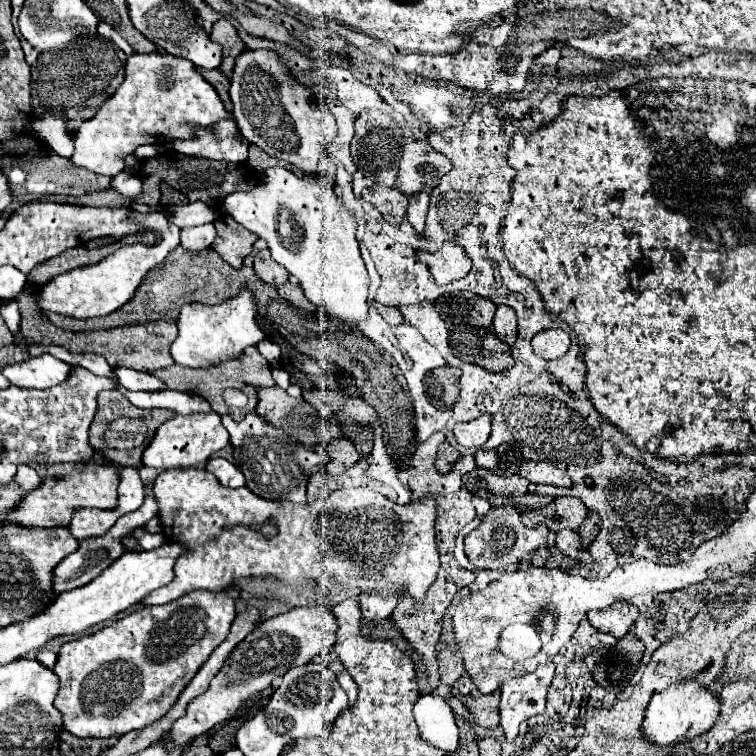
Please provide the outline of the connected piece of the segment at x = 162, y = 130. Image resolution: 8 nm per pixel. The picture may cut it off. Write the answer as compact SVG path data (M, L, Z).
M132 54L126 62L126 78L120 84L120 88L114 92L114 96L98 110L98 114L92 120L86 120L74 140L74 154L72 164L78 168L86 168L96 174L104 176L116 176L122 170L116 170L116 158L122 160L128 154L132 154L142 144L154 144L154 140L172 140L172 138L192 138L192 128L186 126L186 122L196 122L200 126L210 126L216 120L232 118L230 112L224 110L222 100L218 98L212 84L208 84L196 70L190 60L176 58L170 54Z

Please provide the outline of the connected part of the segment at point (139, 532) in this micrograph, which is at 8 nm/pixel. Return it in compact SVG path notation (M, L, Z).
M136 528L134 530L134 538L138 540L138 548L140 550L154 550L154 548L158 548L158 546L162 546L166 542L164 534L160 534L160 532L158 534L150 534L144 528Z

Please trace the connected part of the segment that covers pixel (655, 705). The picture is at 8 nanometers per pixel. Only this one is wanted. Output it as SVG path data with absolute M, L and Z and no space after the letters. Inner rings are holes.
M696 682L676 684L676 686L662 690L662 692L656 692L652 696L652 700L646 708L646 714L644 714L640 738L644 742L648 742L650 746L660 746L660 748L676 746L676 744L688 742L696 736L706 734L714 726L718 712L720 712L720 702L706 688L698 686Z

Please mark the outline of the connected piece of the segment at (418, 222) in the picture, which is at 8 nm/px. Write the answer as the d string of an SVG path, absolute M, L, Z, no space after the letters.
M426 192L410 196L410 202L408 202L406 218L420 236L424 234L424 220L426 220L426 212L428 212L428 202L430 202L430 196Z

